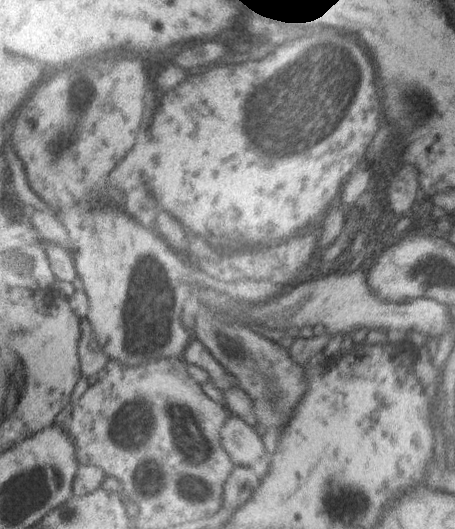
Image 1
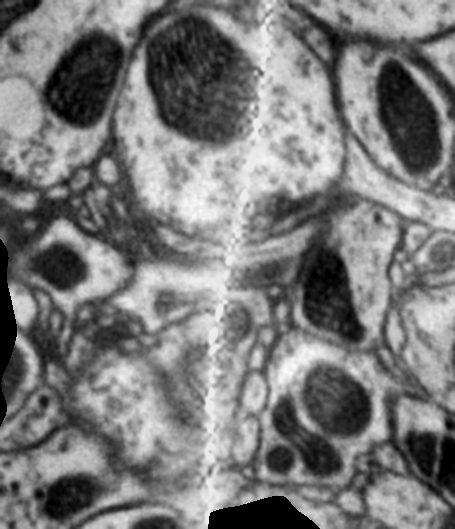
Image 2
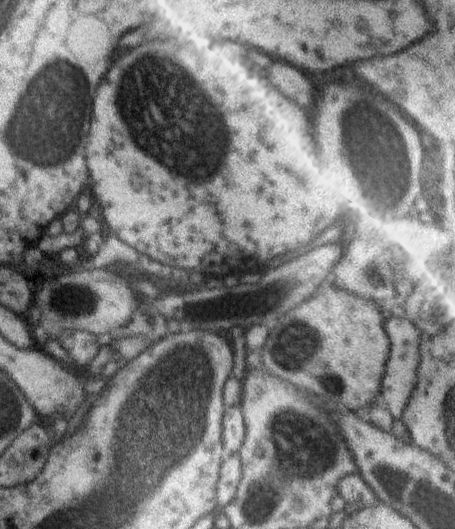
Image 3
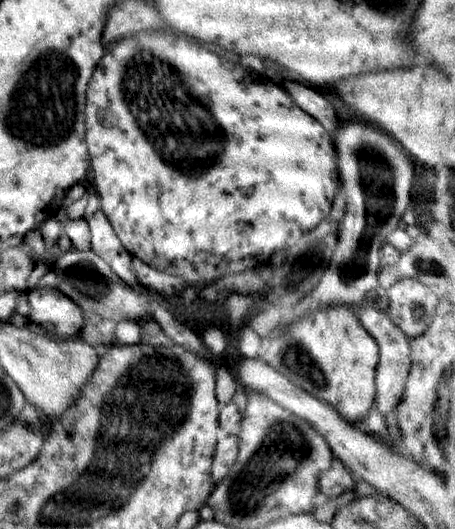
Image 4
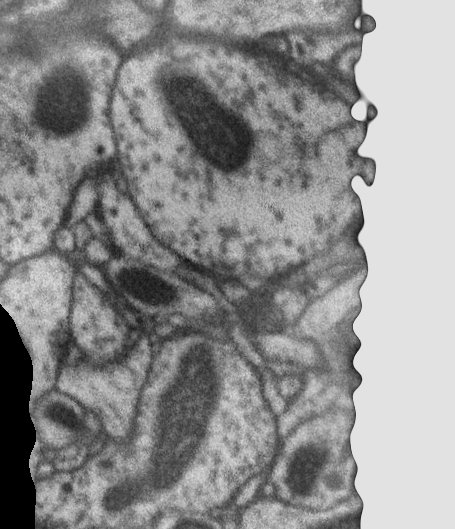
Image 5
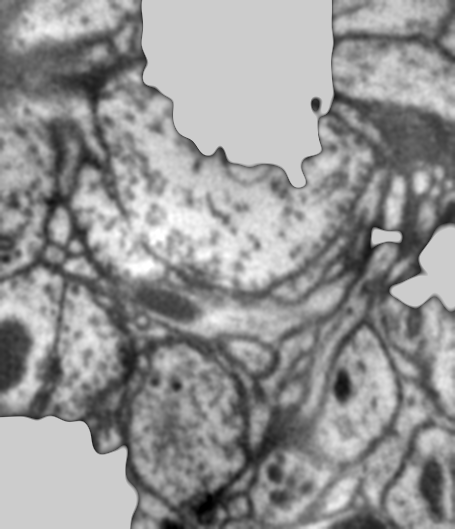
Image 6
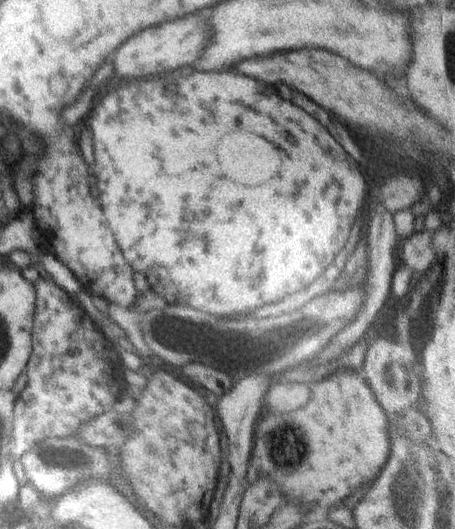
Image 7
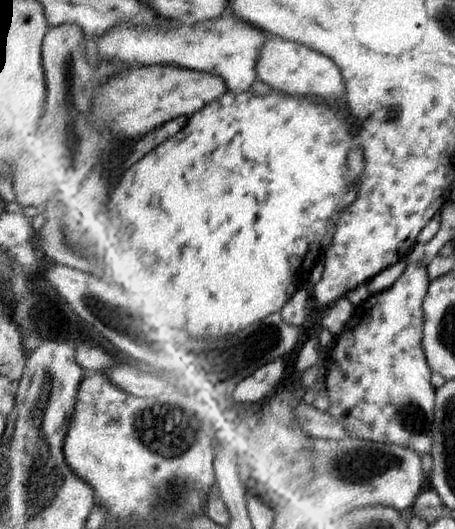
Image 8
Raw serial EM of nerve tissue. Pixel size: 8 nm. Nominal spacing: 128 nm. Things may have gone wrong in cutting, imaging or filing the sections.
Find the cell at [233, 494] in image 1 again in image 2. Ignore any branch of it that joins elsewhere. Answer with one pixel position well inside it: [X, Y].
[246, 446]

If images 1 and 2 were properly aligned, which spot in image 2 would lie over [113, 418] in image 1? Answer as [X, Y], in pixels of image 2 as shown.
[363, 390]

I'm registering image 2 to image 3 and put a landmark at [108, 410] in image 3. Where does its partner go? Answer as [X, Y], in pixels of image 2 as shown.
[132, 373]

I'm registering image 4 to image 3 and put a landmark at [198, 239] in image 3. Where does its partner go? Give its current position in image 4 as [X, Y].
[194, 233]

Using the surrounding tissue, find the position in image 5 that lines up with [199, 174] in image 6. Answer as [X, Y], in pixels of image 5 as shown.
[217, 166]

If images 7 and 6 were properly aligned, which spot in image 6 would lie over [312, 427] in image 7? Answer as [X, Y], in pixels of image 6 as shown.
[335, 413]

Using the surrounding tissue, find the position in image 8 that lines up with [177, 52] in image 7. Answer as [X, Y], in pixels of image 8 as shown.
[267, 58]

